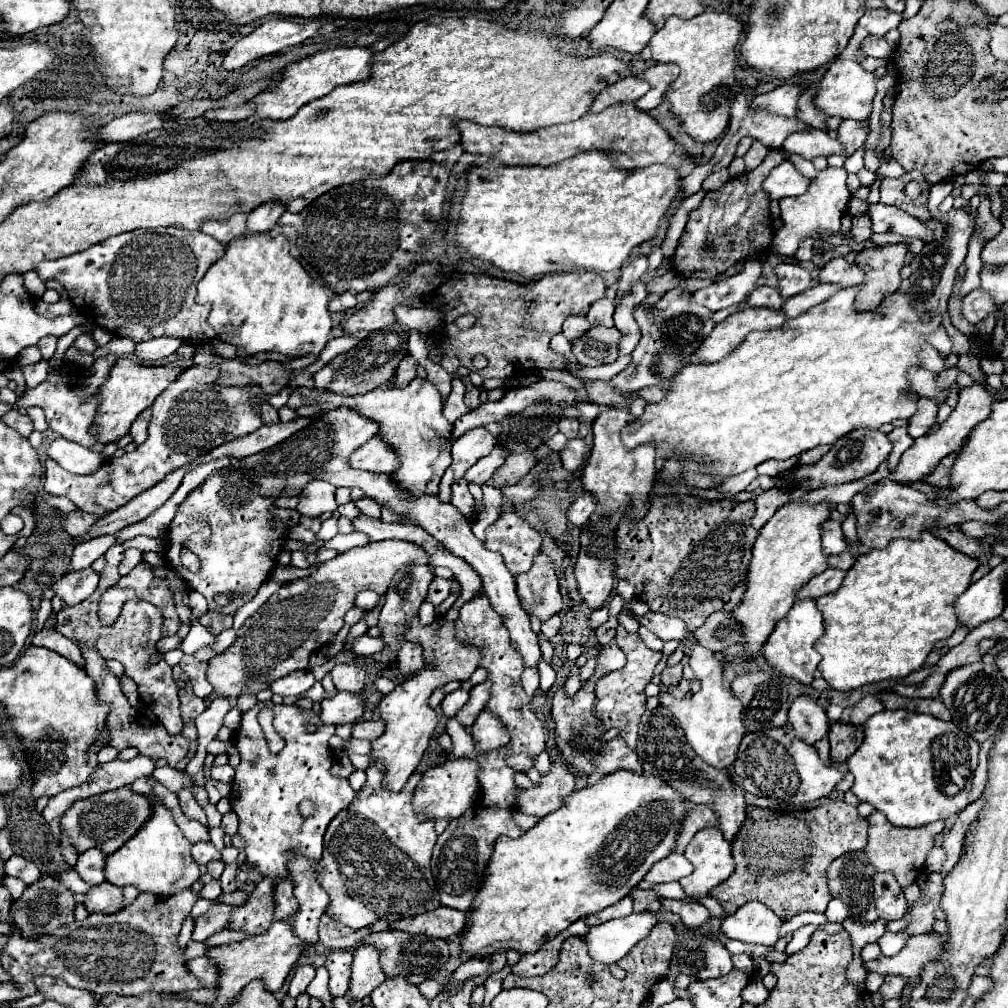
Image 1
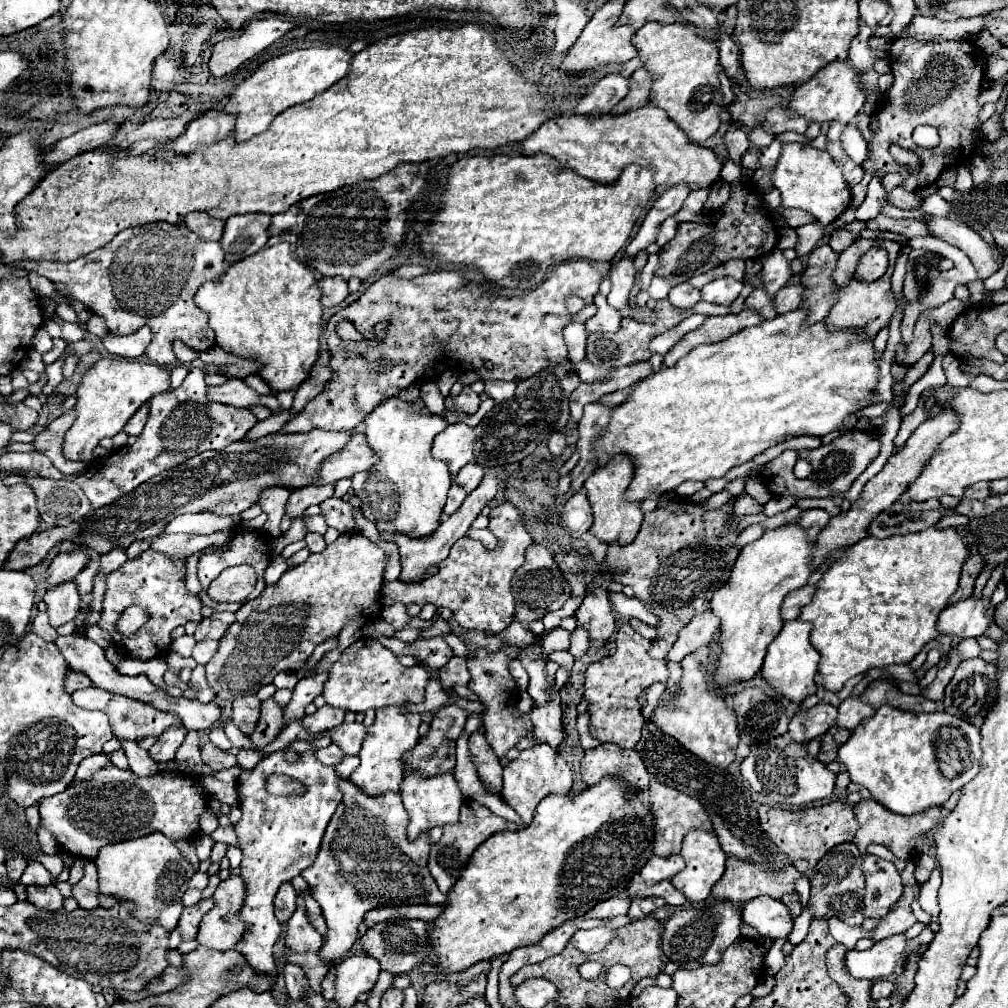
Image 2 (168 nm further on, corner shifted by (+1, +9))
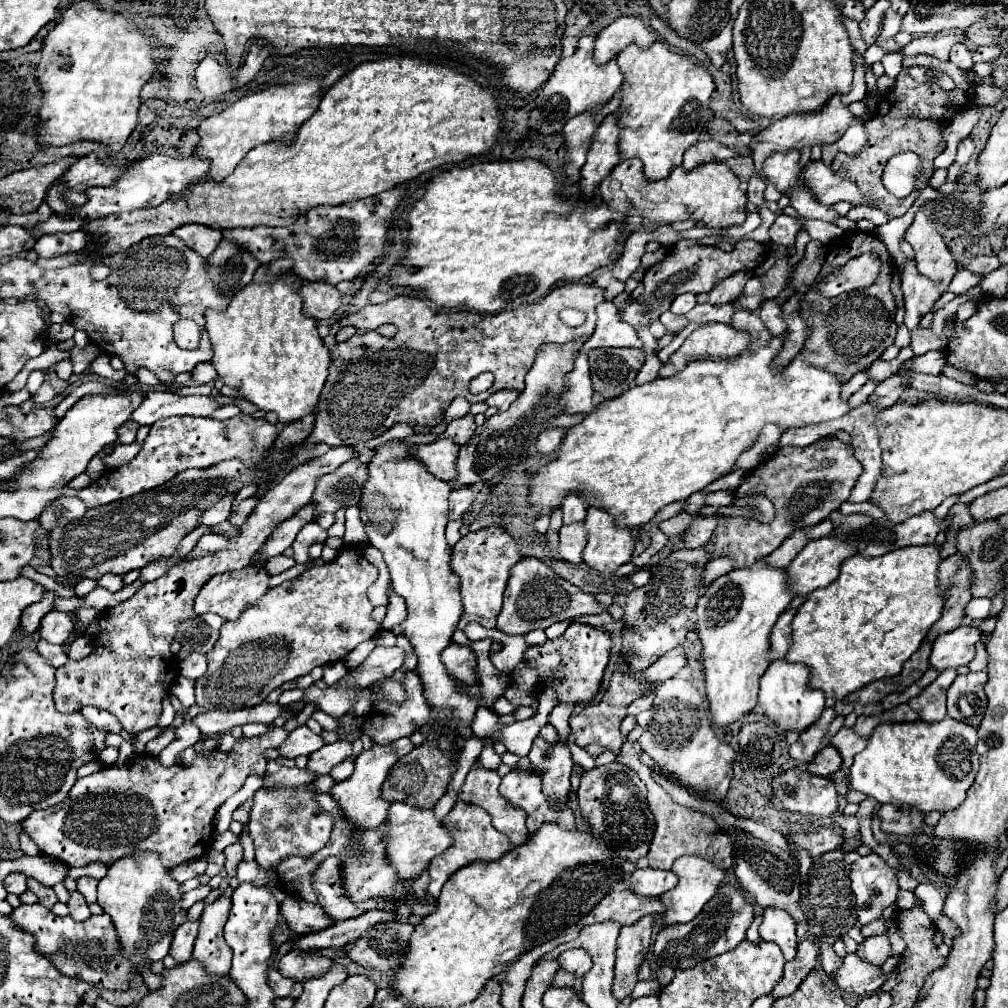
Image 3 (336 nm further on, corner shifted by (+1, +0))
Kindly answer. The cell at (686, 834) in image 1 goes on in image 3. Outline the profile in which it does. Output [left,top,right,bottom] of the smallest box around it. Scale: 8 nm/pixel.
[616,741,733,870]

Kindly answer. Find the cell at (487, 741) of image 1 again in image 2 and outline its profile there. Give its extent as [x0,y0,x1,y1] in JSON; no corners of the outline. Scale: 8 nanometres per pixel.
[469,733,501,795]

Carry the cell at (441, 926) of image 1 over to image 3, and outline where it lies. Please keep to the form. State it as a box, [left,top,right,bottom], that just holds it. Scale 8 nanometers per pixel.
[293,910,399,948]

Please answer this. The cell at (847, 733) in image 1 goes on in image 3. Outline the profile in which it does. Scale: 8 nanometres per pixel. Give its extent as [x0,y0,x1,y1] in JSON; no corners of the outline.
[807,746,841,776]

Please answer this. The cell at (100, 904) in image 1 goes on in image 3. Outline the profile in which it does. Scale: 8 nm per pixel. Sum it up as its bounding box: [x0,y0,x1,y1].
[67,892,91,922]

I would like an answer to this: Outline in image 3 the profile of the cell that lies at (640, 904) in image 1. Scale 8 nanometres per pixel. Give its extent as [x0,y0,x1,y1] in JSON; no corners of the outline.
[613,916,653,998]

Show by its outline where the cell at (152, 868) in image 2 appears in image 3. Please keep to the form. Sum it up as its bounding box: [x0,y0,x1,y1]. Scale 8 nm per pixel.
[97,852,187,962]

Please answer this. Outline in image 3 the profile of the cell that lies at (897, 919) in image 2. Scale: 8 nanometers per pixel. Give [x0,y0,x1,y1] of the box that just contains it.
[857,934,893,964]

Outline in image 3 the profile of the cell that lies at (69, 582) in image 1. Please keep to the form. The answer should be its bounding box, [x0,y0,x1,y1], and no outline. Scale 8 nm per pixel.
[39,610,75,644]

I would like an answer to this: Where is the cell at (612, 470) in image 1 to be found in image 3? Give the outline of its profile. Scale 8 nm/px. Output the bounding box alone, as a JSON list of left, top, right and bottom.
[583,506,635,572]

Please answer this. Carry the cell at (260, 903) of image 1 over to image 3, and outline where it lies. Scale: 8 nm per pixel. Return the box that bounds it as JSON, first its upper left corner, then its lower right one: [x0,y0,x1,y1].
[193,894,231,974]

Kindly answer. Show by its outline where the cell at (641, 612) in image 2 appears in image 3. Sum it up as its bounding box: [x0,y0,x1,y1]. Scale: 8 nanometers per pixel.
[497,558,607,634]

